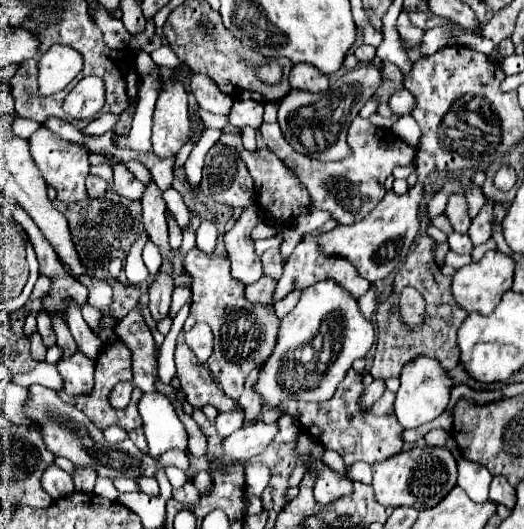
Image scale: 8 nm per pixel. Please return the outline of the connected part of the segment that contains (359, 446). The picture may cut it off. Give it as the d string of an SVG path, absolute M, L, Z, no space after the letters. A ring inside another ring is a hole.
M348 370L348 376L344 378L342 386L336 388L332 400L320 402L320 404L292 400L292 402L284 402L280 410L294 416L300 428L312 434L318 442L322 442L326 450L338 452L346 462L346 470L350 470L352 464L360 460L372 466L396 456L402 450L404 442L400 438L402 428L394 416L394 394L384 392L382 398L372 408L368 408L366 412L360 412L358 396L362 394L362 390L364 390L362 376L356 370Z

